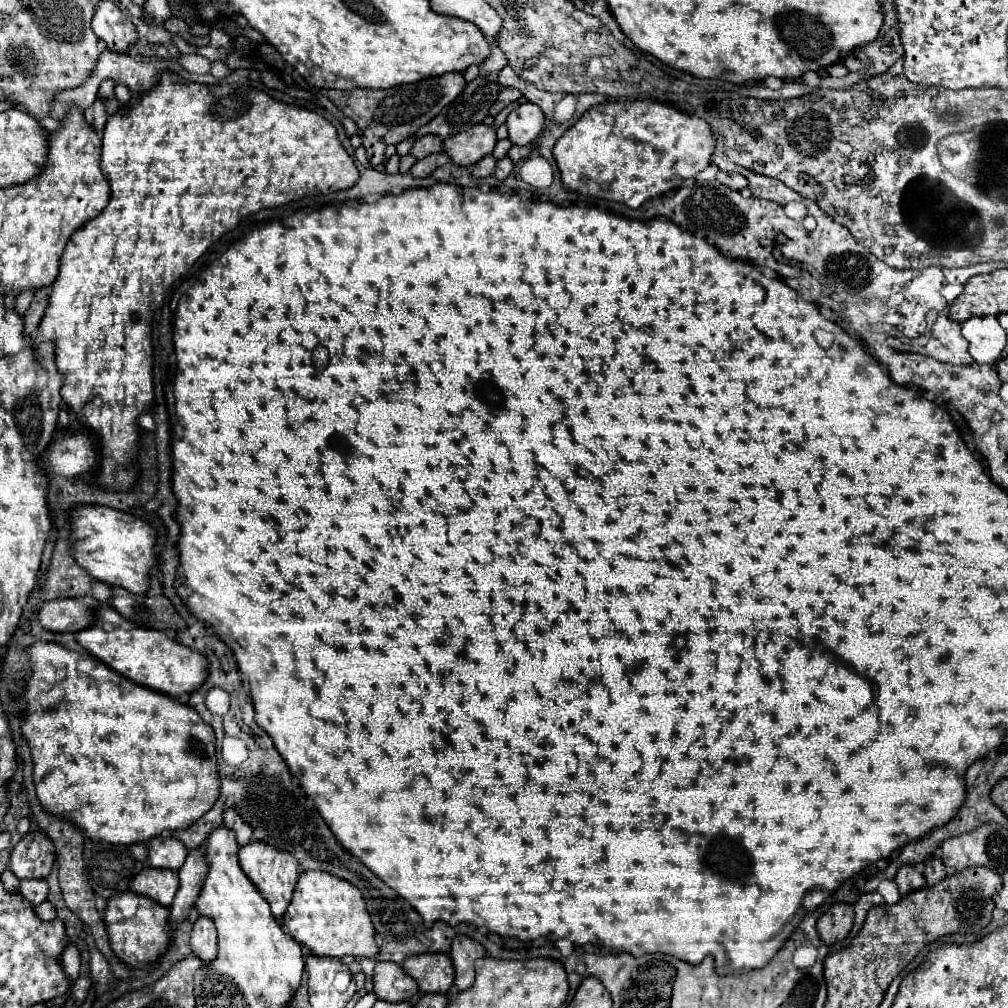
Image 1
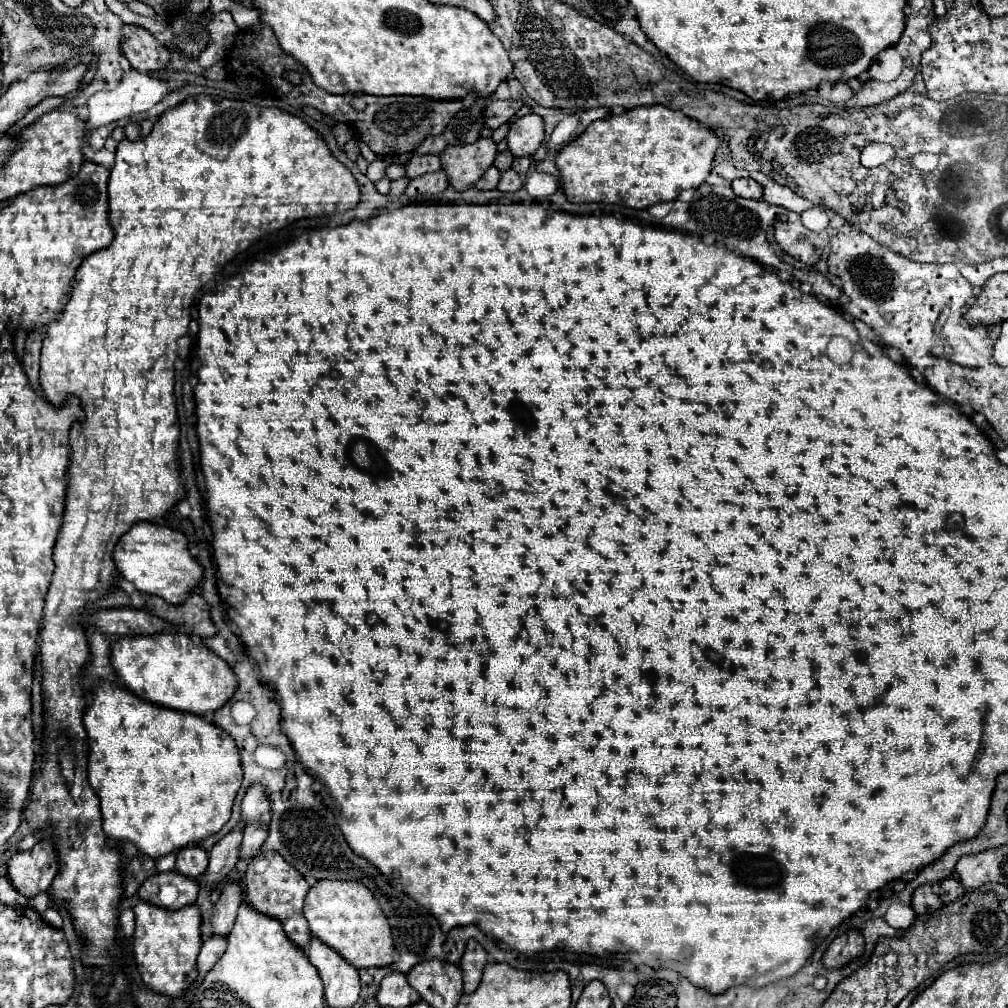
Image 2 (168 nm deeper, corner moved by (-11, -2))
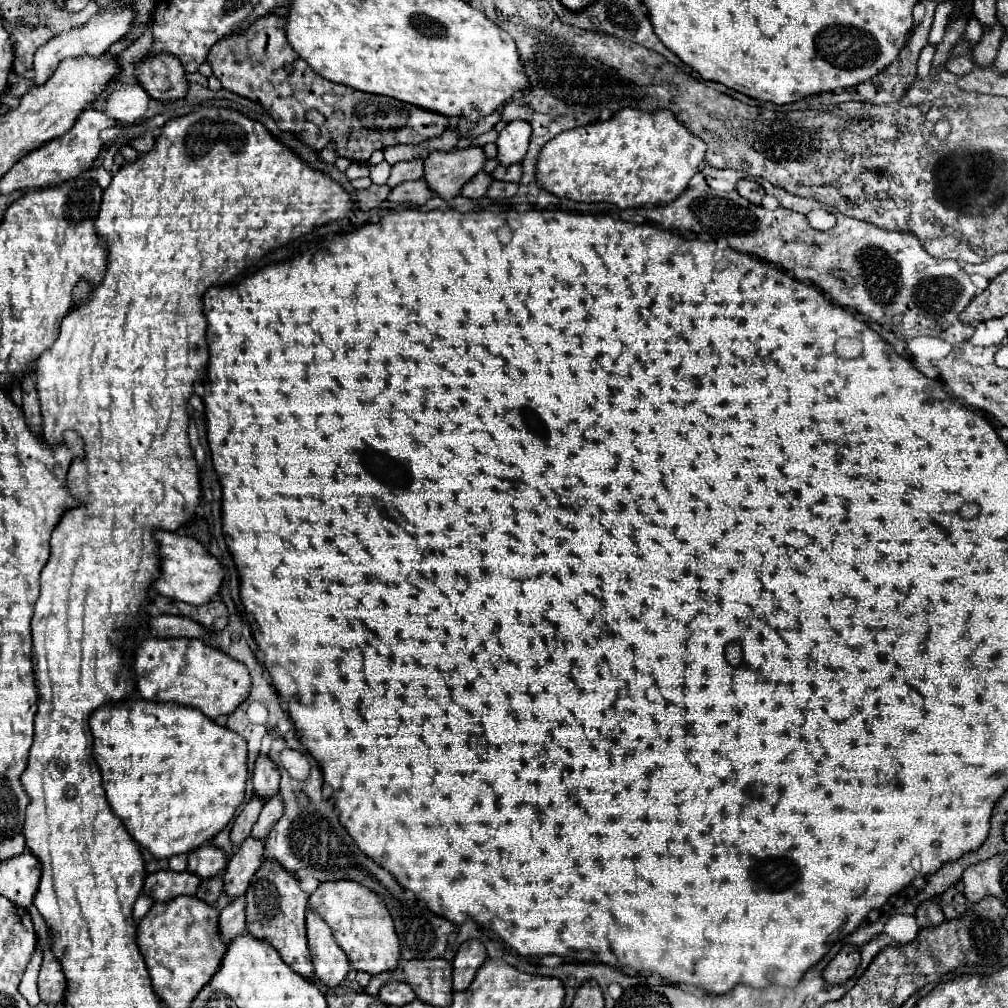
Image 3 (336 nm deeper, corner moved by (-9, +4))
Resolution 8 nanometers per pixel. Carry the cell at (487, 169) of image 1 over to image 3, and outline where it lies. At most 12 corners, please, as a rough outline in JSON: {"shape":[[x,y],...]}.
{"shape":[[482,170],[462,188],[462,196],[484,196],[492,176]]}

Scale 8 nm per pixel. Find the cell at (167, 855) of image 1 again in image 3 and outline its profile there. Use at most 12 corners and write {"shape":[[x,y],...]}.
{"shape":[[212,844],[188,854],[188,870],[212,878],[226,868],[224,850]]}

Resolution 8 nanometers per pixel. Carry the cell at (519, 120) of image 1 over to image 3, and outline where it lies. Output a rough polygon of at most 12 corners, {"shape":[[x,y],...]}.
{"shape":[[512,120],[500,132],[498,160],[520,162],[528,150],[532,126]]}

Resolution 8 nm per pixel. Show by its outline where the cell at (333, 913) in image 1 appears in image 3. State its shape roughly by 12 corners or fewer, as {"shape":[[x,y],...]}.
{"shape":[[322,882],[308,904],[356,970],[396,968],[400,944],[382,898]]}

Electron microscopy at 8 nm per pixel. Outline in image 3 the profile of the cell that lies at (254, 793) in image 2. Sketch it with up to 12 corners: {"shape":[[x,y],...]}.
{"shape":[[260,754],[252,774],[254,794],[268,800],[278,794],[280,772]]}

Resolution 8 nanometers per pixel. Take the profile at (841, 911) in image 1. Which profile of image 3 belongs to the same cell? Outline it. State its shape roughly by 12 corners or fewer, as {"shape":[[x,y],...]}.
{"shape":[[846,944],[822,976],[844,984],[860,964],[860,948]]}

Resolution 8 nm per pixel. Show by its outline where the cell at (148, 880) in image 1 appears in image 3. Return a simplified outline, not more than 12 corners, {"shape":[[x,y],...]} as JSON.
{"shape":[[160,870],[146,876],[142,894],[168,902],[196,894],[196,874]]}

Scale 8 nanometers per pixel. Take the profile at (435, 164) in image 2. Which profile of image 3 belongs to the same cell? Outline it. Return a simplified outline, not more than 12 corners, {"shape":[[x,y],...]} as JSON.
{"shape":[[424,160],[398,162],[392,168],[388,186],[418,180],[424,176]]}

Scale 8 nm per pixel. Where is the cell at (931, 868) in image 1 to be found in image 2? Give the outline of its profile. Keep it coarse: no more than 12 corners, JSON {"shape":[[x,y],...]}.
{"shape":[[956,878],[938,884],[944,904],[964,896],[964,886]]}

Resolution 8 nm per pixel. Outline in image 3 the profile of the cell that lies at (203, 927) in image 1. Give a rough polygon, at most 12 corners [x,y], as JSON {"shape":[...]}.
{"shape":[[248,838],[224,870],[230,902],[244,896],[262,864],[262,840]]}

